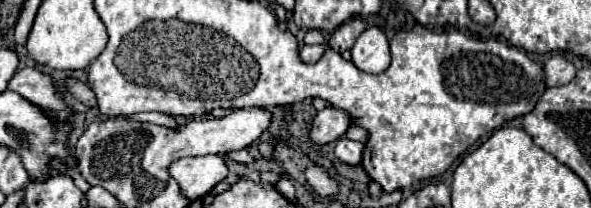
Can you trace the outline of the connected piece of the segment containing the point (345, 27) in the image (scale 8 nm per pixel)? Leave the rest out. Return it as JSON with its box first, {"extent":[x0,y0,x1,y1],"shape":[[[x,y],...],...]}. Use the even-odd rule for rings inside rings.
{"extent":[328,18,366,52],"shape":[[[352,18],[352,20],[340,24],[340,26],[332,32],[332,36],[330,36],[330,40],[328,40],[330,48],[336,50],[336,52],[350,50],[350,48],[354,46],[356,38],[362,34],[364,28],[366,28],[366,24],[364,24],[362,18]]]}

